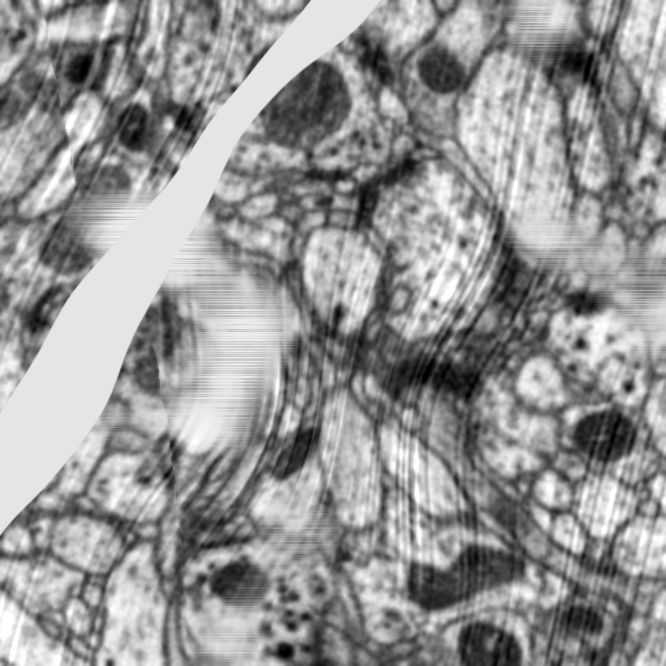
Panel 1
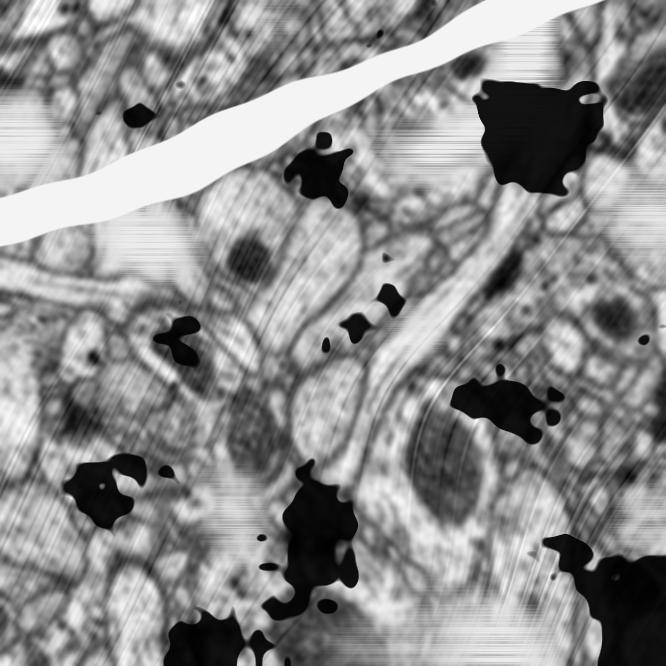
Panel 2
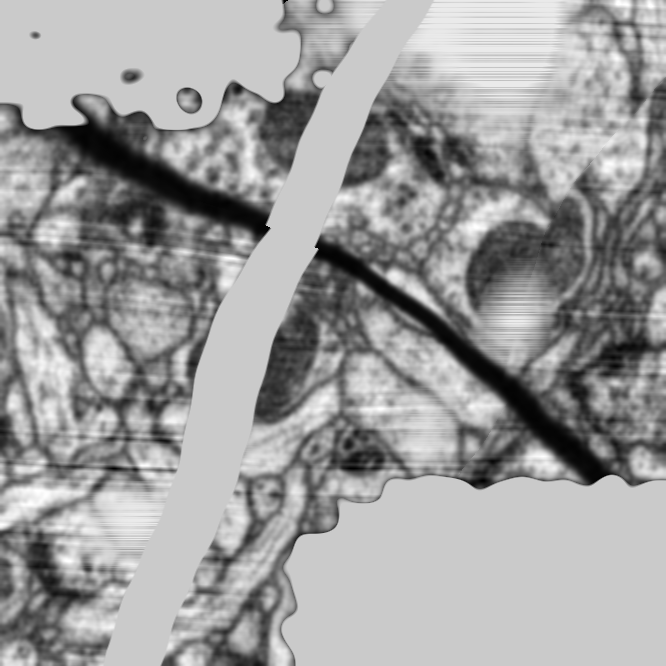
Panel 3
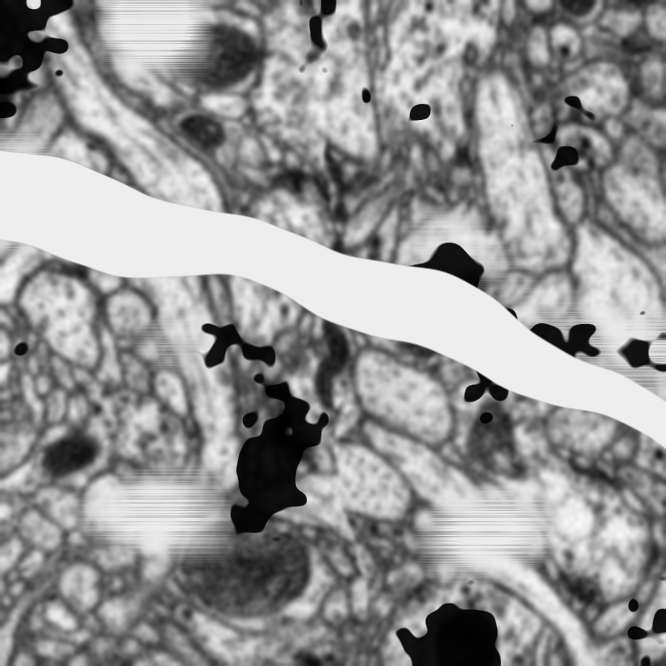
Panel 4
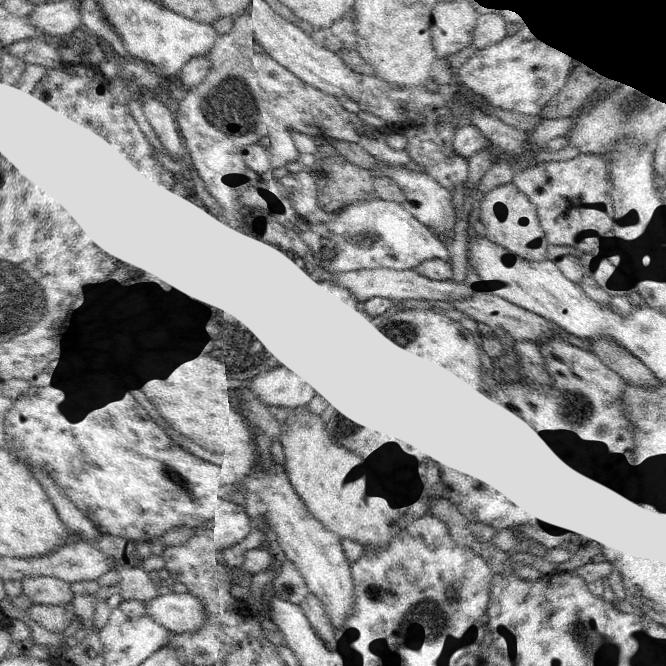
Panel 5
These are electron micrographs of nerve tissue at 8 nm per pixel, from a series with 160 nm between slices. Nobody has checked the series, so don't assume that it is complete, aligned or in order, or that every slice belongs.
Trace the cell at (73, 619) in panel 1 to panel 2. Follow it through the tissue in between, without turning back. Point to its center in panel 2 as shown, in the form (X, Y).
(65, 50)

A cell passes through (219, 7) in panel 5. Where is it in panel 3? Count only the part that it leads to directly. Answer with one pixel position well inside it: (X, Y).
(8, 183)

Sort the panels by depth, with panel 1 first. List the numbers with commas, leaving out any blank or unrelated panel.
1, 5, 2, 3, 4

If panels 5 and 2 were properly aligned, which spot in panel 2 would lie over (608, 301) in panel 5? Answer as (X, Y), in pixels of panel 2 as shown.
(84, 62)

